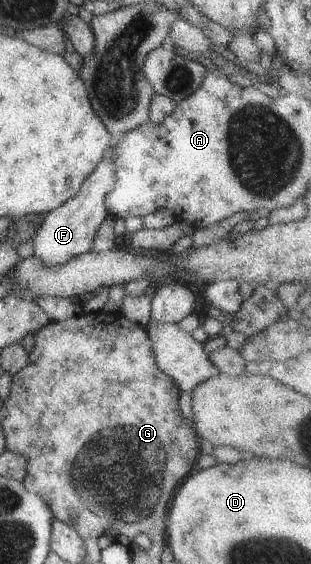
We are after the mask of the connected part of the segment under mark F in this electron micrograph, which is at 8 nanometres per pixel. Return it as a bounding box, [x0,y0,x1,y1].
[32,154,115,268]

